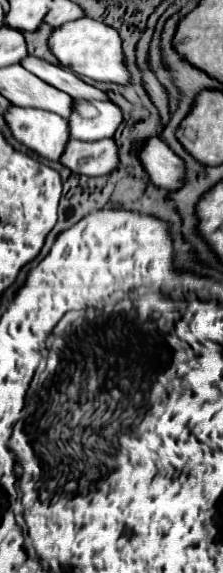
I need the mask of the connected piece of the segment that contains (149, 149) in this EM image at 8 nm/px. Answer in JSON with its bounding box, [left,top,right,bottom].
[141,137,185,189]

